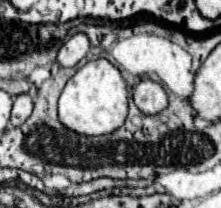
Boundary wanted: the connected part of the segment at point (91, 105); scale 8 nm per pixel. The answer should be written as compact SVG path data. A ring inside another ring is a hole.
M106 59L88 61L76 71L76 75L66 83L58 99L58 119L66 129L74 133L98 137L108 135L124 125L128 115L128 89L120 71Z

